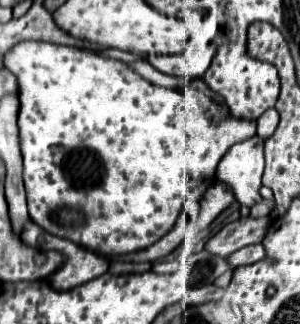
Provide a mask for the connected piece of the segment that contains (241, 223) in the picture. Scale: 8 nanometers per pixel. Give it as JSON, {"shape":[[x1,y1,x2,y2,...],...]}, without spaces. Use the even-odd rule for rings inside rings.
{"shape":[[247,217,247,219,233,221,205,243,205,251,219,257,229,257,231,253,235,253,245,245,261,243,267,225,269,225,269,217,257,217,257,219]]}

